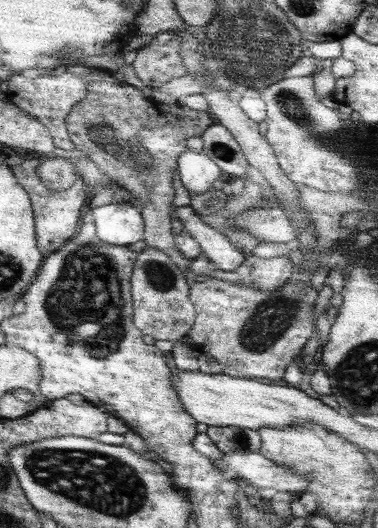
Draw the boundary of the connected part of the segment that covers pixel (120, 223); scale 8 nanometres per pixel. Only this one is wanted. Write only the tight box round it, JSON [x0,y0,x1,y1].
[92,203,143,246]

